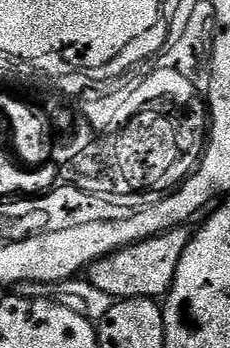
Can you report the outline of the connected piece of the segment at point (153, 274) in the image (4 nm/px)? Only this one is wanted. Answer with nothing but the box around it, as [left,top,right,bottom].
[89,227,191,301]

